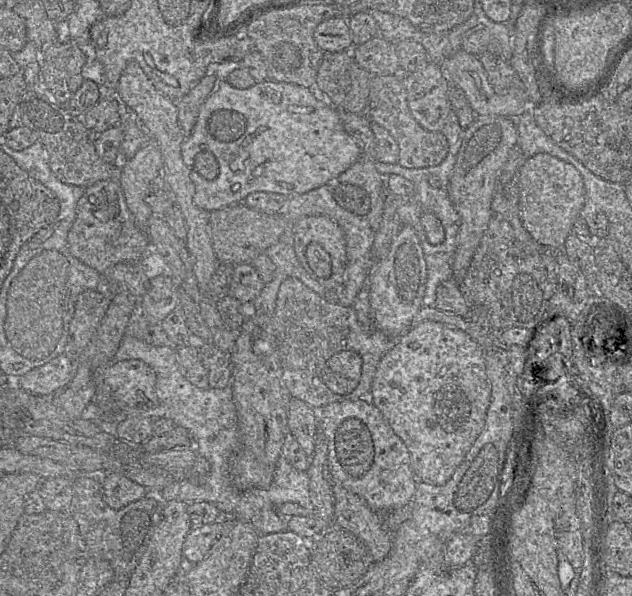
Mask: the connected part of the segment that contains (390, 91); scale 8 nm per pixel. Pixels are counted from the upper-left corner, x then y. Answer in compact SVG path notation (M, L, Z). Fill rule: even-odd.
M404 75L371 76L369 83L369 120L385 128L399 147L398 163L418 169L439 165L447 156L449 145L441 131L427 131L414 119L407 102Z

